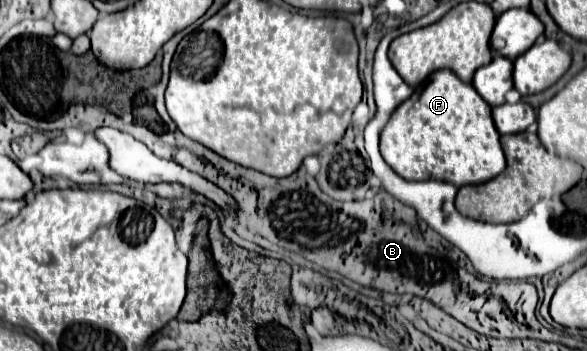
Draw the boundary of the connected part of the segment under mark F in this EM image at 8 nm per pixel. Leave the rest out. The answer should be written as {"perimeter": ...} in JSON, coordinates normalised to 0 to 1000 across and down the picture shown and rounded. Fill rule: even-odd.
{"perimeter":[[[763,197],[736,208],[719,242],[705,254],[705,271],[671,316],[661,356],[647,379],[647,436],[654,459],[692,516],[746,510],[777,533],[818,527],[852,499],[862,476],[859,430],[852,419],[852,379],[842,362],[835,299],[811,265],[807,242],[784,231]]]}

